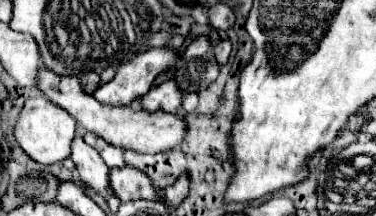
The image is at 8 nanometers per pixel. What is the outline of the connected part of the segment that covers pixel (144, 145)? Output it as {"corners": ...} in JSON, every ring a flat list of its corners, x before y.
{"corners":[[48,68,40,70,40,90,56,106,62,106,68,114,72,114,84,130,104,138,106,142,112,142,114,146,120,146,120,148,132,148,132,150,144,152,144,154,164,154,164,152,170,152,176,146,180,146,188,134,188,126,186,126,184,118,178,118,176,114,168,114,164,110,146,112,146,110,132,110,128,106,98,104,94,100,94,96,90,96,82,90,80,80,76,76,60,76]]}

